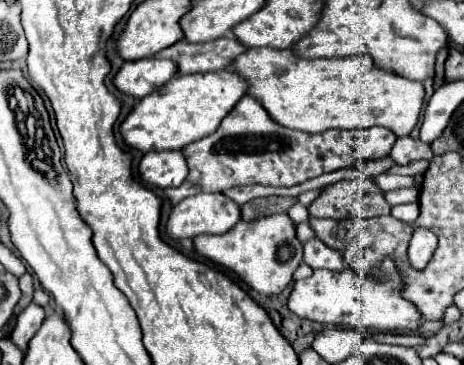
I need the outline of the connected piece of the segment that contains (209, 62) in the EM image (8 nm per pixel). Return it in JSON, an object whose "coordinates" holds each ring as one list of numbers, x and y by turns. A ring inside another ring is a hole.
{"coordinates":[[217,38,201,44,179,40,155,56,173,60,179,66,179,74,195,74,229,68,235,60,233,54,241,54,243,50,245,48,237,38]]}

